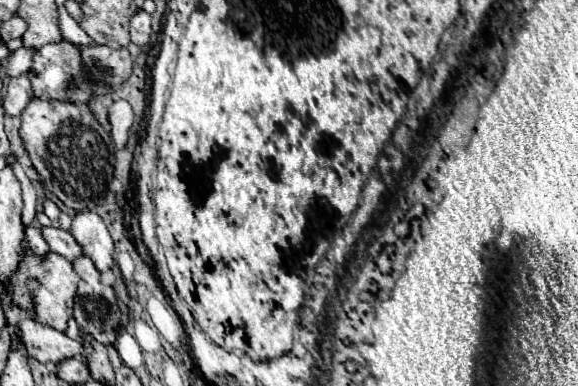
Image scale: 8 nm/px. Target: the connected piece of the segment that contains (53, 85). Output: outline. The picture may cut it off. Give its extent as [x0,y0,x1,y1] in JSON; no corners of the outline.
[29,40,99,104]

